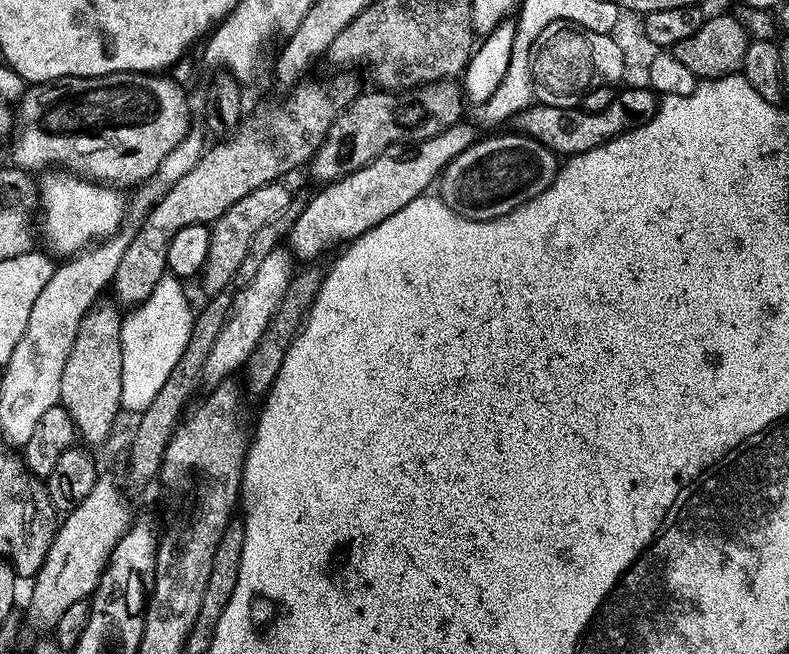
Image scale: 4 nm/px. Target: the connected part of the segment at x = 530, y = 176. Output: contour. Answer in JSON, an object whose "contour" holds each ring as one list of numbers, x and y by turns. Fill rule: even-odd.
{"contour":[[511,135,477,139,444,167,438,177,438,195,452,212,467,220,496,220,552,185,558,171,556,153,529,136]]}

